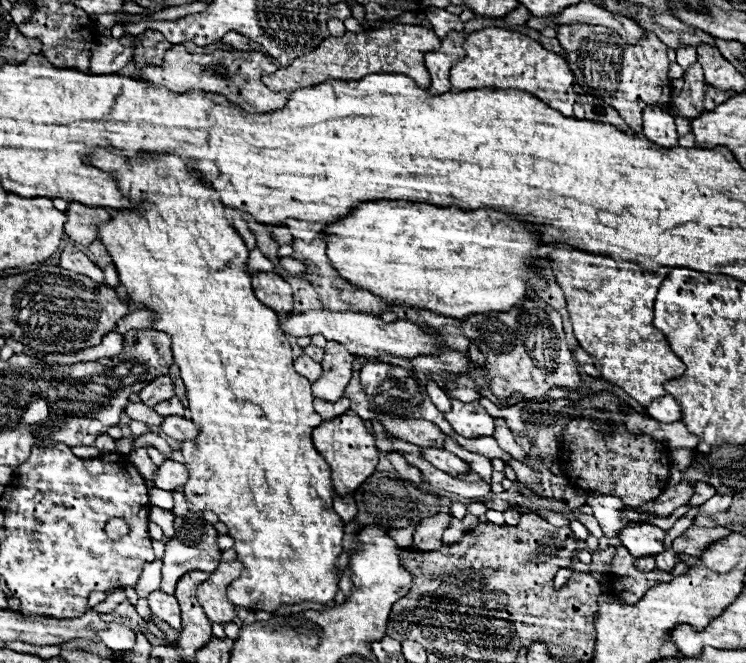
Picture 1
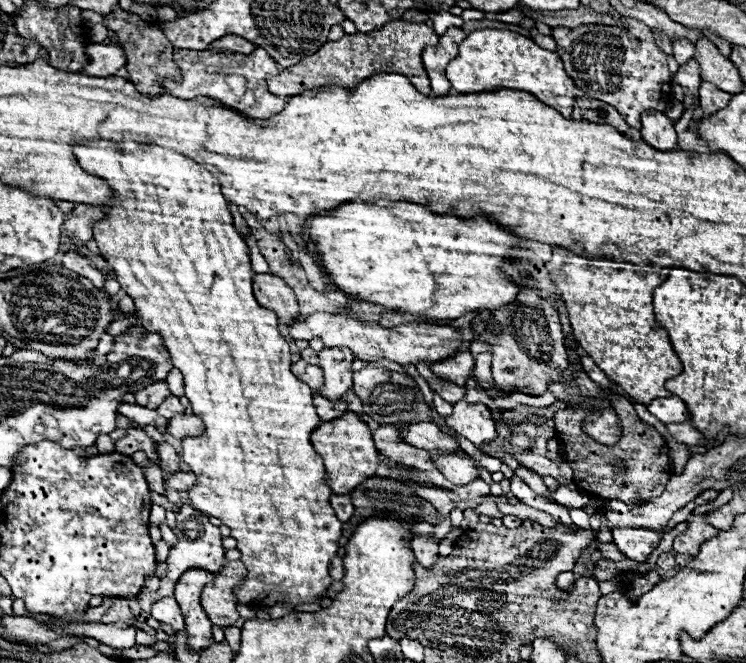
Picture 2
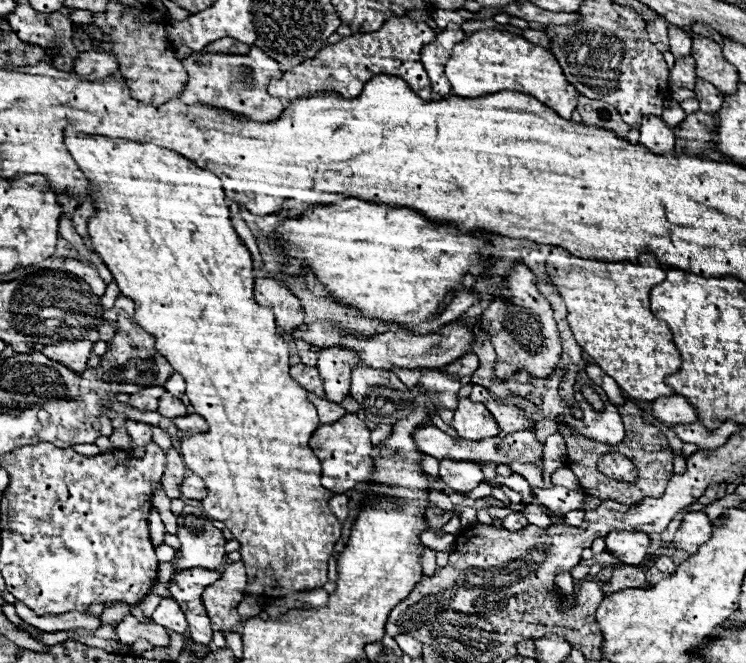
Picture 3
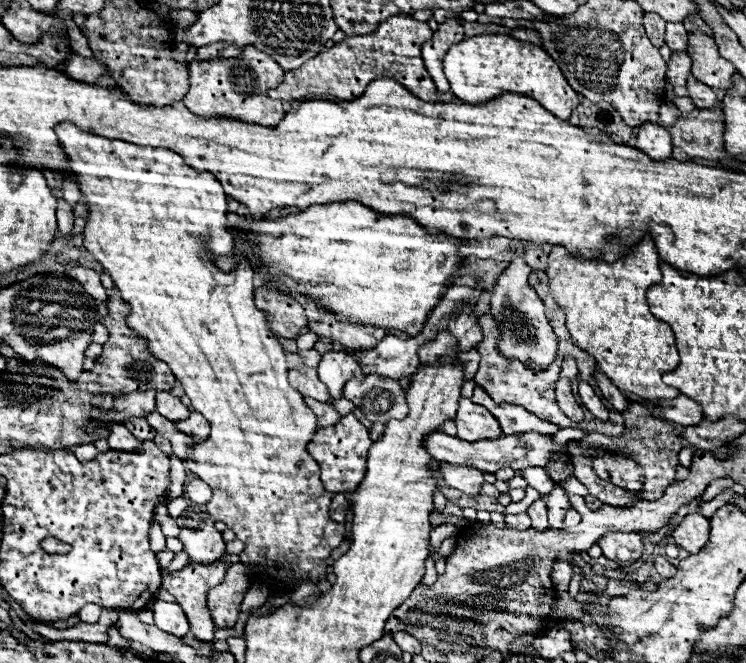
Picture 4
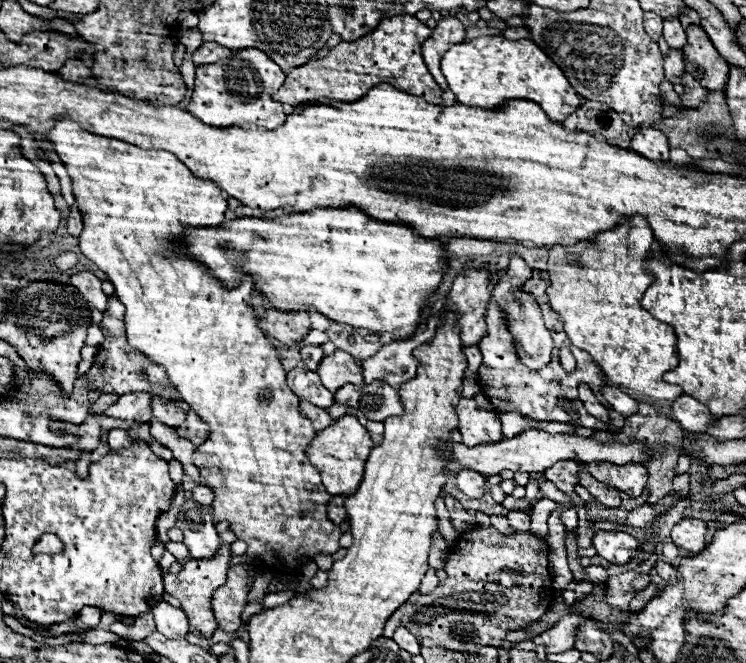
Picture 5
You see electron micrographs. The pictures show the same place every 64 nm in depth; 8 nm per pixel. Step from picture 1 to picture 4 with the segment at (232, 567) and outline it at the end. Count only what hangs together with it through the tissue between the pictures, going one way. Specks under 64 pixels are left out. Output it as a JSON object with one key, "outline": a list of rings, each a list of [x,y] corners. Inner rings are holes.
{"outline":[[[232,564],[228,566],[224,580],[212,590],[208,590],[206,596],[208,610],[218,628],[232,628],[236,624],[240,604],[248,588],[250,588],[250,578],[246,574],[246,566]]]}

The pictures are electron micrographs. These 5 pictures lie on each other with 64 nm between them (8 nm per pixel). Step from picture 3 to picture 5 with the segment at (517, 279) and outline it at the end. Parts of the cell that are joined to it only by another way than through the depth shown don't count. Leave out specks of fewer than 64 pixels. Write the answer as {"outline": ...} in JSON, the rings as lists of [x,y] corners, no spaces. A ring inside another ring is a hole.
{"outline":[[[512,254],[508,270],[500,276],[500,280],[496,282],[496,286],[492,288],[492,298],[500,306],[500,310],[504,314],[508,314],[508,332],[512,332],[514,350],[516,350],[520,362],[526,364],[532,370],[540,370],[540,368],[544,368],[552,360],[554,342],[552,342],[552,336],[548,334],[548,328],[544,326],[542,312],[540,312],[540,306],[534,302],[534,296],[522,290],[522,284],[530,276],[532,276],[530,266],[526,266],[526,262],[520,256]]]}

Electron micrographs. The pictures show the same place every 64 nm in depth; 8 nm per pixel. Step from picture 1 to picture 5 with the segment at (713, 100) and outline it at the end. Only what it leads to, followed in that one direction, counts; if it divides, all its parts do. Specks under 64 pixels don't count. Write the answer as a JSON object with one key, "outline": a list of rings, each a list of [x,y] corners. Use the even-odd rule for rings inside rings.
{"outline":[[[688,74],[682,76],[682,86],[684,86],[684,94],[682,94],[680,98],[682,98],[684,106],[688,106],[688,108],[698,108],[698,106],[702,106],[704,100],[708,100],[708,96],[710,96],[710,90],[704,90],[704,88],[702,88],[692,76],[688,76]]]}

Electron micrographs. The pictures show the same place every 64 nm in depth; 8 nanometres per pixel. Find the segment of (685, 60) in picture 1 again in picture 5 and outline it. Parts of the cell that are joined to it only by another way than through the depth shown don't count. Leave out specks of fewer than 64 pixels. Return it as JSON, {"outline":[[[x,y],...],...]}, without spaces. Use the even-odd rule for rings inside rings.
{"outline":[[[676,18],[664,20],[664,40],[674,50],[680,50],[686,44],[686,30],[682,28],[680,20],[676,20]]]}

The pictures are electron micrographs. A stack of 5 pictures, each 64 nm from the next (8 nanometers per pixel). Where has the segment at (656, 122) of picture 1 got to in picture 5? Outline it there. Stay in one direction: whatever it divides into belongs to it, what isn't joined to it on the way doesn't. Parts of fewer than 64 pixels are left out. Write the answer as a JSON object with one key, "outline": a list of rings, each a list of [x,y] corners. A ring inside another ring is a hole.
{"outline":[[[642,126],[638,134],[630,140],[630,148],[652,162],[666,162],[670,158],[666,134],[652,126]]]}

